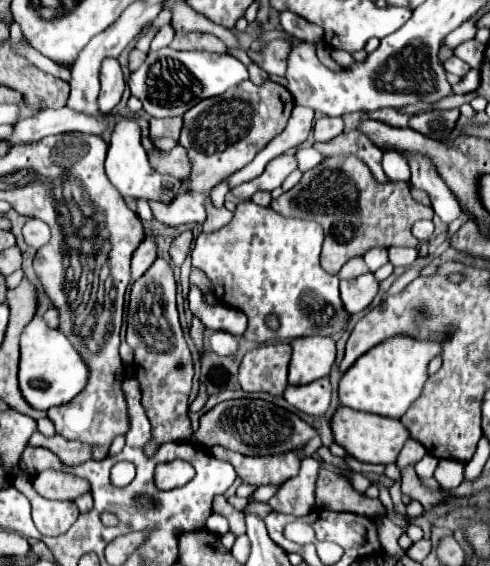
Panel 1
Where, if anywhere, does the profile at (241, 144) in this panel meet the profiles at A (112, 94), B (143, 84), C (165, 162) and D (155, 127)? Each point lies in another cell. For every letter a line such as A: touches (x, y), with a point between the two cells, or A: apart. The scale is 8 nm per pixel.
A: apart
B: touches (215, 96)
C: touches (188, 158)
D: touches (181, 128)

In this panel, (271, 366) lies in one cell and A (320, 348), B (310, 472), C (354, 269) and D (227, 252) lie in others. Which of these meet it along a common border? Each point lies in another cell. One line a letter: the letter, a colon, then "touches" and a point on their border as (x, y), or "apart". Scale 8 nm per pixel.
A: touches (289, 363)
B: apart
C: apart
D: touches (272, 341)

